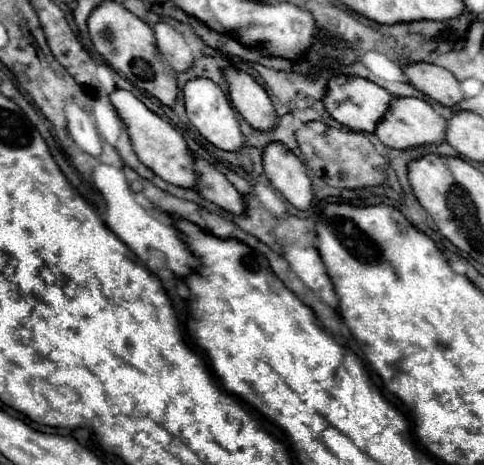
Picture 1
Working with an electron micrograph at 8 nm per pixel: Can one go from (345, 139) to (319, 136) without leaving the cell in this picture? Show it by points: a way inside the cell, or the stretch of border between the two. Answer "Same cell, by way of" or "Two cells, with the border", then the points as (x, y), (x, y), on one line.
Same cell, by way of (330, 150)

